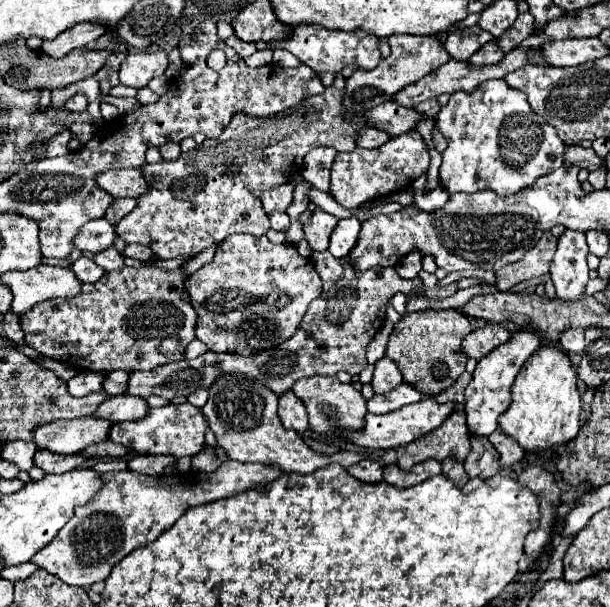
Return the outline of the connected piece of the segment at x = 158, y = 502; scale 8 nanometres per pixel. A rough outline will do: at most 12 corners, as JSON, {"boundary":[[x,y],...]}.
{"boundary":[[276,465],[130,469],[32,563],[68,585],[104,581],[188,507],[272,483]]}

